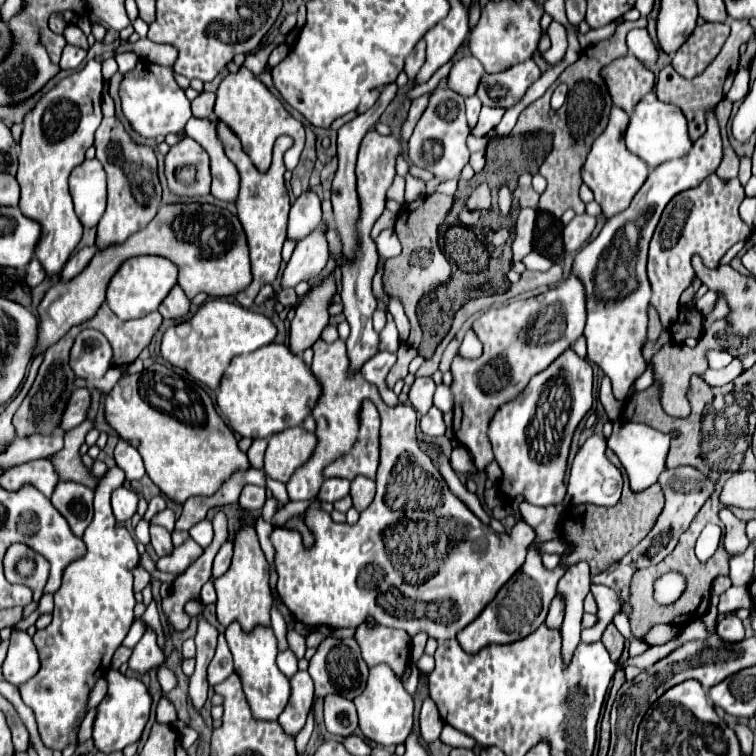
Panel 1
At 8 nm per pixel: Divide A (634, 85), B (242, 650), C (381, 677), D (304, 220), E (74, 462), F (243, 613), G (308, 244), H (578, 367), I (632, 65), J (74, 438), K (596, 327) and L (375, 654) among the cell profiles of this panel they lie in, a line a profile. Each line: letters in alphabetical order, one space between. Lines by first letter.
A I
B
C
D
E J
F
G
H
K
L

